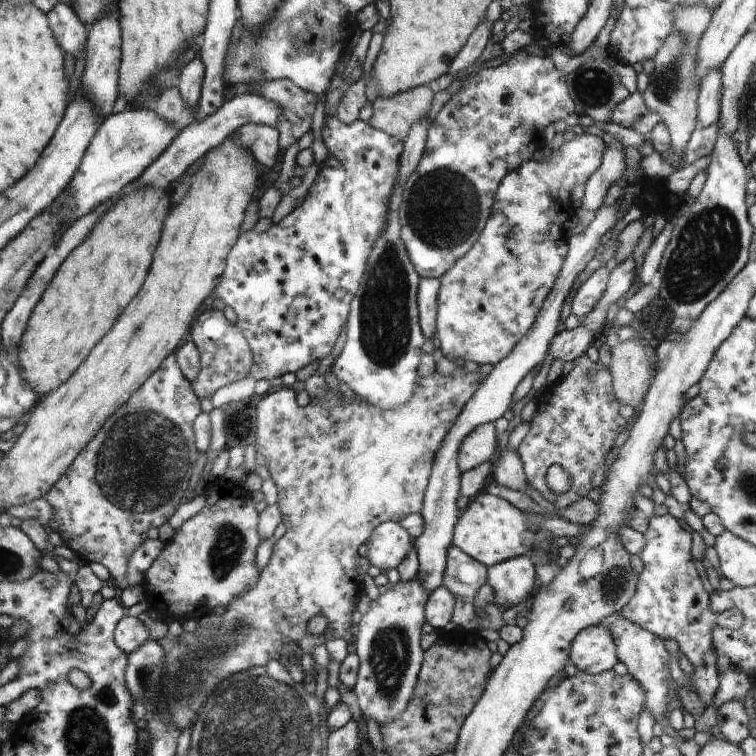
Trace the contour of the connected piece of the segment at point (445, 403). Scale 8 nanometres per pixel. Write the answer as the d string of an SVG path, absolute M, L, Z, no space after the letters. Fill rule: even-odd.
M435 371L431 376L427 378L420 378L418 380L418 388L414 390L414 396L410 396L410 400L406 404L400 404L398 408L392 408L392 410L380 410L376 406L370 406L365 400L362 400L350 396L346 398L345 395L340 396L332 390L326 390L326 396L324 398L314 398L307 406L300 407L296 403L296 393L290 386L287 386L283 390L276 390L271 394L265 393L257 404L257 431L255 436L255 445L257 451L264 456L270 476L276 483L278 490L278 501L280 512L282 514L284 526L286 526L286 532L277 540L273 546L272 556L268 566L261 570L261 576L257 580L257 584L254 588L250 588L250 591L242 596L238 596L237 600L232 600L232 604L226 606L225 612L222 614L223 619L218 625L204 624L198 626L193 633L184 632L182 635L176 638L172 645L166 650L166 658L164 658L164 678L158 680L156 700L162 700L164 705L161 711L156 702L156 716L160 715L160 718L168 720L170 724L174 724L180 732L183 732L186 728L192 728L194 722L198 720L198 712L204 710L206 699L212 690L218 686L218 682L222 684L222 680L229 676L244 672L252 667L264 666L269 660L280 660L280 658L295 655L293 646L296 646L302 650L303 654L312 654L312 651L316 646L324 646L330 638L340 638L351 644L350 638L352 638L352 598L356 599L356 592L358 592L358 584L356 582L356 556L358 556L358 548L369 542L368 538L372 538L374 526L380 526L385 522L399 522L404 520L409 514L419 513L422 510L422 496L424 496L424 488L429 486L430 475L433 474L434 468L434 454L437 454L436 450L441 450L442 443L445 442L446 435L449 434L449 428L453 427L453 424L461 416L461 412L465 408L465 404L476 394L478 387L482 384L481 373L466 374L466 372L454 372L454 374L448 374L444 376L438 371ZM314 616L324 616L328 620L328 632L320 634L320 636L314 636L312 632L308 632L308 622L314 618Z

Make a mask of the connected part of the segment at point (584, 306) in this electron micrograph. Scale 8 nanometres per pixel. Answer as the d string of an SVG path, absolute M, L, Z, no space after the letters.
M606 265L600 266L578 289L572 300L571 314L576 315L580 322L582 322L582 318L586 318L592 312L596 302L604 294L610 273Z

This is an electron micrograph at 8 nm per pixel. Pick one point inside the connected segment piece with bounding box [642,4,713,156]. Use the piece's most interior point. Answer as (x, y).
(672, 91)

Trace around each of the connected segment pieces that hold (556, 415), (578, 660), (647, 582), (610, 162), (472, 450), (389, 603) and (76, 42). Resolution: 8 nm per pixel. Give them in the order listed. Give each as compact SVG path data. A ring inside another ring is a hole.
M586 353L574 359L573 363L574 368L567 375L538 394L536 414L517 449L528 484L556 509L569 507L588 496L594 472L604 464L604 458L612 450L618 434L626 428L626 422L618 414L620 404L612 394L609 369L604 370L600 361L590 362ZM554 464L562 466L570 474L572 486L564 494L554 494L546 483L547 470Z
M590 625L574 639L570 660L579 671L594 675L612 669L618 662L616 642L610 630L600 625Z
M670 514L652 516L648 519L648 528L643 533L644 548L639 552L640 560L644 564L642 573L639 574L637 594L630 599L621 610L622 618L634 621L664 641L671 640L678 644L678 648L692 664L694 674L690 680L696 688L695 693L707 706L714 698L720 682L718 666L716 666L716 652L712 646L714 626L734 629L742 626L744 616L734 610L714 612L710 610L709 588L702 588L698 570L690 556L692 536L686 532L678 520Z
M615 144L607 145L602 155L601 166L586 180L582 208L596 212L604 205L608 188L616 183L623 183L625 171L625 153Z
M488 422L476 426L460 444L457 456L458 468L462 473L473 471L484 462L492 460L496 454L496 434L494 434L494 423Z
M418 577L410 582L398 581L392 590L380 593L376 600L370 602L370 609L356 624L356 644L352 649L360 657L360 670L353 691L358 697L362 714L366 719L375 720L380 728L402 716L413 699L414 687L424 662L420 638L428 600L428 592Z
M56 3L56 6L45 15L49 18L50 28L53 29L66 58L78 58L82 50L85 50L88 29L81 23L77 13L66 4Z

